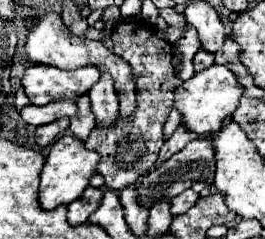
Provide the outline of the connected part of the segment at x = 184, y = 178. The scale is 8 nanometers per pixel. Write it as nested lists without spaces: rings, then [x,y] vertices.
[[[210,136],[196,138],[196,140],[188,142],[184,150],[180,150],[180,152],[174,154],[168,162],[164,162],[164,166],[148,172],[148,174],[138,182],[140,200],[144,202],[146,208],[150,208],[152,202],[156,202],[156,198],[160,198],[160,194],[168,194],[168,198],[174,198],[176,194],[180,194],[180,192],[184,192],[186,188],[190,188],[194,182],[212,184],[212,182],[214,182],[214,170],[216,170],[216,162],[214,162],[214,148],[212,148]]]

